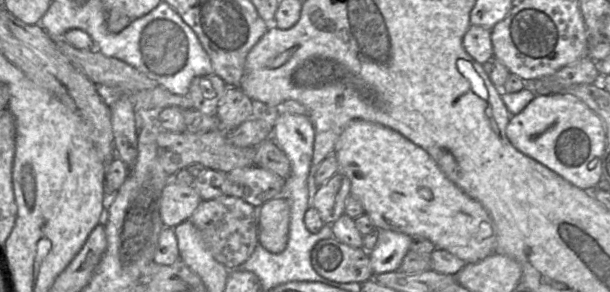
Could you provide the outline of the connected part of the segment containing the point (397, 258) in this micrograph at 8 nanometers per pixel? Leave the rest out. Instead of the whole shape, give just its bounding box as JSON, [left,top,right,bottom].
[368,230,410,275]

